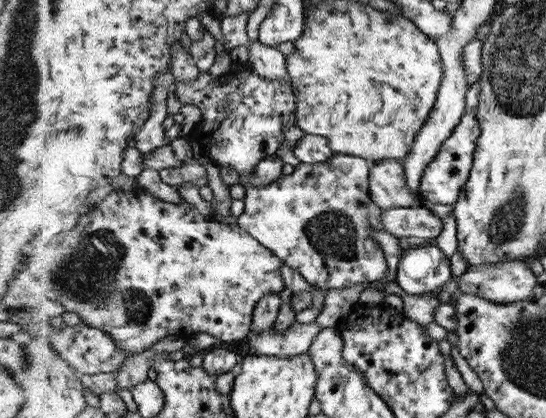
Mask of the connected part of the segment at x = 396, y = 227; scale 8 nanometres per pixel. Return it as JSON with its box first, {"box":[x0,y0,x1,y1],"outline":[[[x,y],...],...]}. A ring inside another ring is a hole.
{"box":[381,205,442,239],"outline":[[[427,205],[394,207],[382,209],[381,212],[382,229],[398,238],[416,236],[416,238],[436,239],[442,231],[442,219],[434,215]]]}

